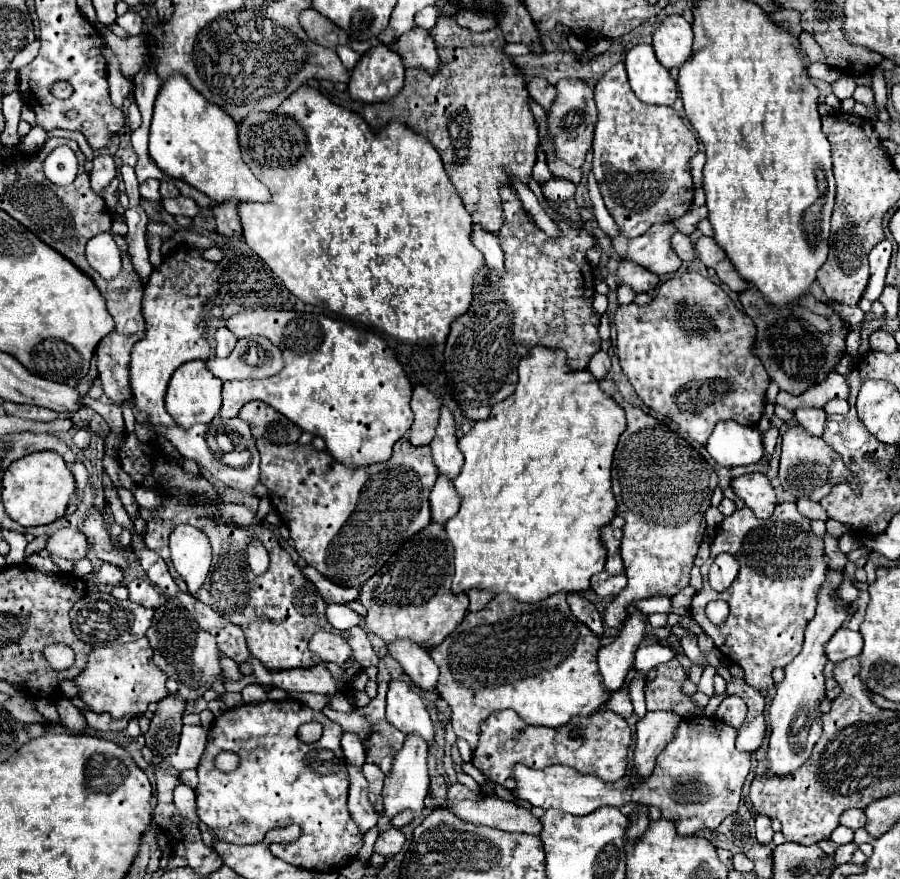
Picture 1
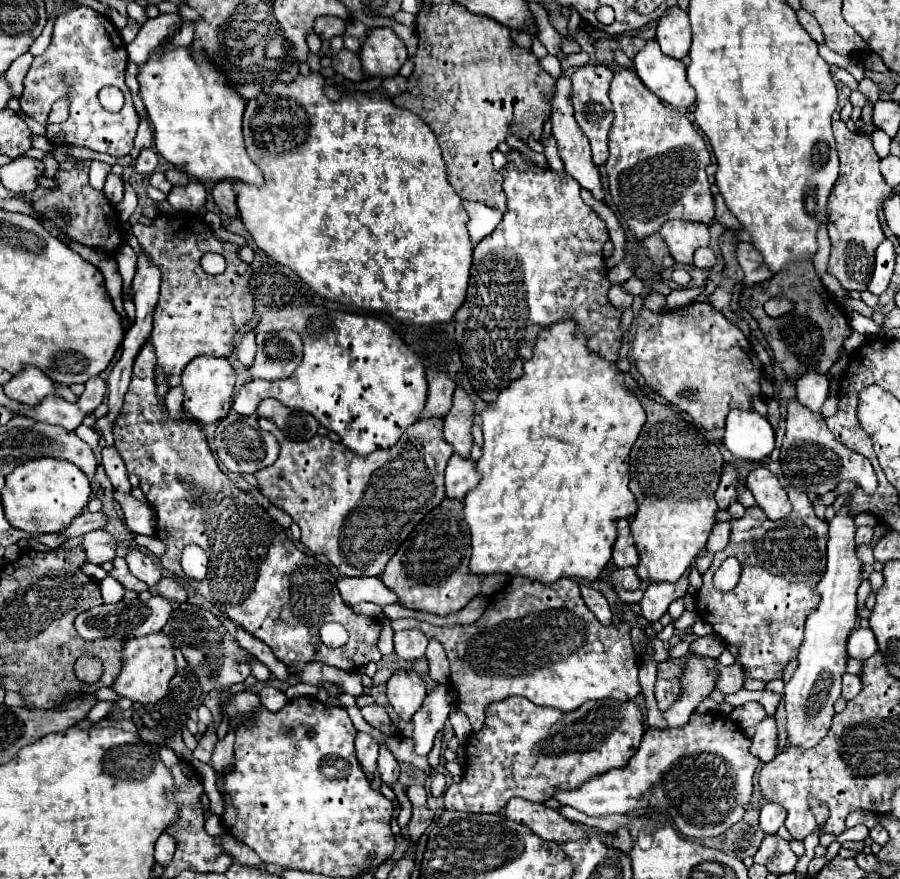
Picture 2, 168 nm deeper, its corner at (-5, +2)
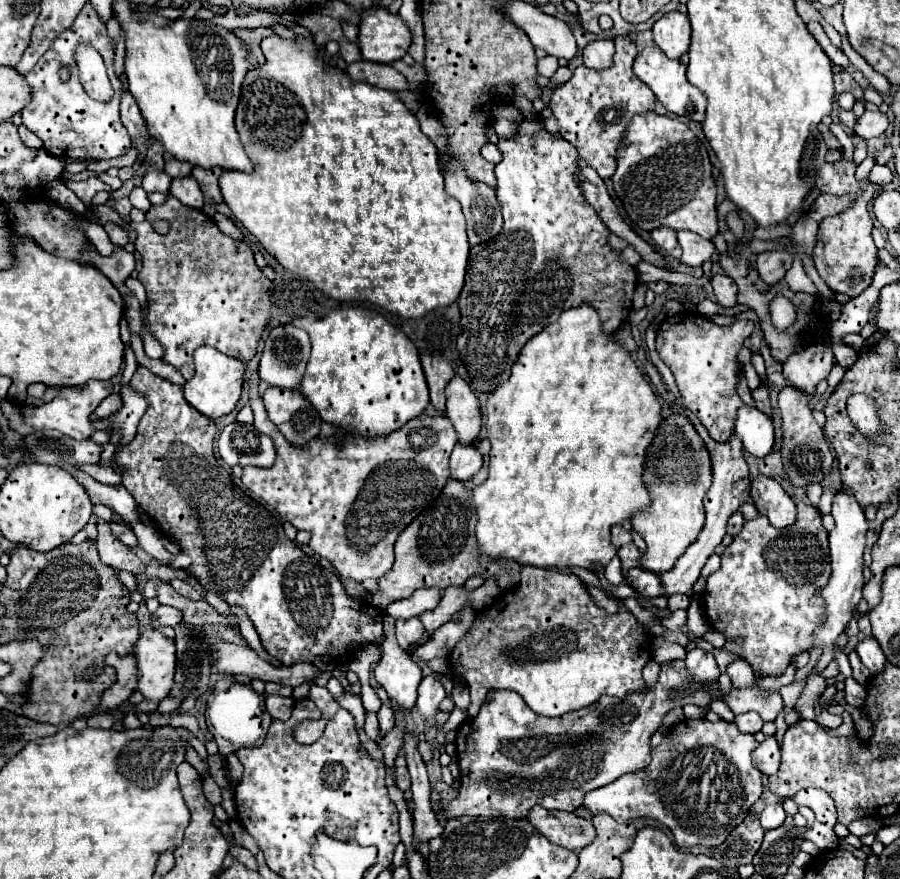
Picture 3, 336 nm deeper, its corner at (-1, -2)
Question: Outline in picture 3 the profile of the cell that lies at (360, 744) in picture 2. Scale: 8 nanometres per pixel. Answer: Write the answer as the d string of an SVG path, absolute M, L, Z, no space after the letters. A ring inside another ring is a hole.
M367 714L365 734L369 736L369 740L377 740L377 736L379 736L379 724L377 724L377 716L375 714Z

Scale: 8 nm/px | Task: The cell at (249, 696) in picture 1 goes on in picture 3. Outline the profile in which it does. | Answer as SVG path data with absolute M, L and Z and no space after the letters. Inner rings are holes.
M265 694L265 706L267 706L267 712L271 714L271 718L287 720L287 718L291 716L291 708L293 708L293 704L295 704L293 698Z

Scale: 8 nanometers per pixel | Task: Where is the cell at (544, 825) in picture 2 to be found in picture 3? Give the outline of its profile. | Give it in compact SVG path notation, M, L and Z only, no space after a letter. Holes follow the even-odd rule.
M535 806L529 810L527 820L537 832L551 840L551 844L567 850L581 850L595 838L593 824L575 816L573 812L543 810L541 806Z

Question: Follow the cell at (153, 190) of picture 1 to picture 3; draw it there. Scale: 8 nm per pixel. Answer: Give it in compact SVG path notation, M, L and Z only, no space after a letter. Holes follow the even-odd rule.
M147 172L143 176L143 182L141 186L145 188L145 192L169 192L169 186L171 186L171 178L165 174L165 172Z

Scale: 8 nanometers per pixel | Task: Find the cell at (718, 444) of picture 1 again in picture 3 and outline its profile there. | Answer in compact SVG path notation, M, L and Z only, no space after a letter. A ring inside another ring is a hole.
M741 406L735 420L735 436L741 438L743 450L751 456L763 458L773 448L773 422L769 416L751 406Z

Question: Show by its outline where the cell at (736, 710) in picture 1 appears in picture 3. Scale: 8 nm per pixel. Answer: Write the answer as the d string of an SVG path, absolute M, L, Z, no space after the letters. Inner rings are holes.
M757 712L737 714L733 722L735 722L737 728L739 728L741 732L745 732L745 734L755 734L755 732L759 732L761 726L763 726L763 720L761 720L761 716L759 716Z

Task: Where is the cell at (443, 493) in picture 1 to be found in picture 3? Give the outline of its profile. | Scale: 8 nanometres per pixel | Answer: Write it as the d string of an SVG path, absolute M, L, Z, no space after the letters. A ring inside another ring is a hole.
M455 444L451 460L449 460L449 472L453 480L469 482L483 466L481 454L475 450L475 446L463 446Z

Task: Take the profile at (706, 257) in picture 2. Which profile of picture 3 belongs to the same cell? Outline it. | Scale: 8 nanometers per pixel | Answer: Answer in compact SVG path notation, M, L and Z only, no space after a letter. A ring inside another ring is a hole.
M715 274L711 278L711 286L713 286L713 294L717 298L717 304L719 306L735 306L735 294L737 294L737 288L735 288L735 282L725 276L725 274Z

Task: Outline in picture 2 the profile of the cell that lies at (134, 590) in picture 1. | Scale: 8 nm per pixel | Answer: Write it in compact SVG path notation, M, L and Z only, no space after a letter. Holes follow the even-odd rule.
M163 578L163 580L159 582L159 588L153 590L153 594L165 596L165 598L171 600L171 602L185 602L187 596L189 596L185 584L177 582L177 580L173 580L173 578Z

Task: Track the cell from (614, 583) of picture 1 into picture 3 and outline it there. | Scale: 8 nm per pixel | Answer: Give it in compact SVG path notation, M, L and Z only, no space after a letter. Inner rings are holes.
M631 568L627 578L631 580L631 586L643 594L643 596L651 596L651 598L657 598L663 594L663 588L661 588L661 582L659 582L659 576L653 574L653 572L645 572L641 568Z

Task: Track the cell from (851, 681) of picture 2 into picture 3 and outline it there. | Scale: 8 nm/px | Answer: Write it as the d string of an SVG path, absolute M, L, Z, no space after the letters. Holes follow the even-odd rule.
M847 678L845 680L845 700L847 700L849 706L861 708L863 702L865 702L865 686L861 686L853 678Z

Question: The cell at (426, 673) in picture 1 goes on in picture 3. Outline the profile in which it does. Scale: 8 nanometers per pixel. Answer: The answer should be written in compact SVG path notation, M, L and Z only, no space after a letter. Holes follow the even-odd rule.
M409 618L409 620L397 620L397 642L399 646L409 652L409 648L421 640L421 636L425 634L423 624L419 618Z

